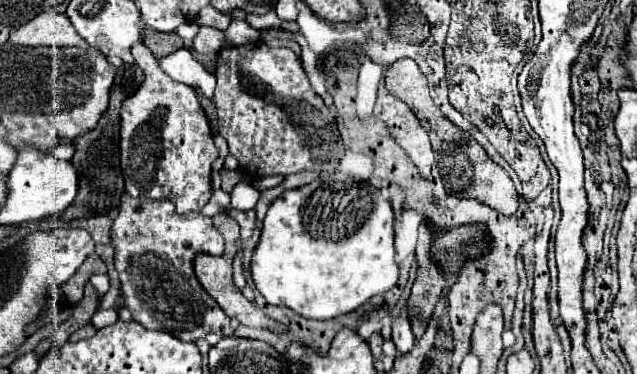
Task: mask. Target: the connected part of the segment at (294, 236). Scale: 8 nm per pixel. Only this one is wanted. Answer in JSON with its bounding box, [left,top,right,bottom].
[250,172,398,320]

